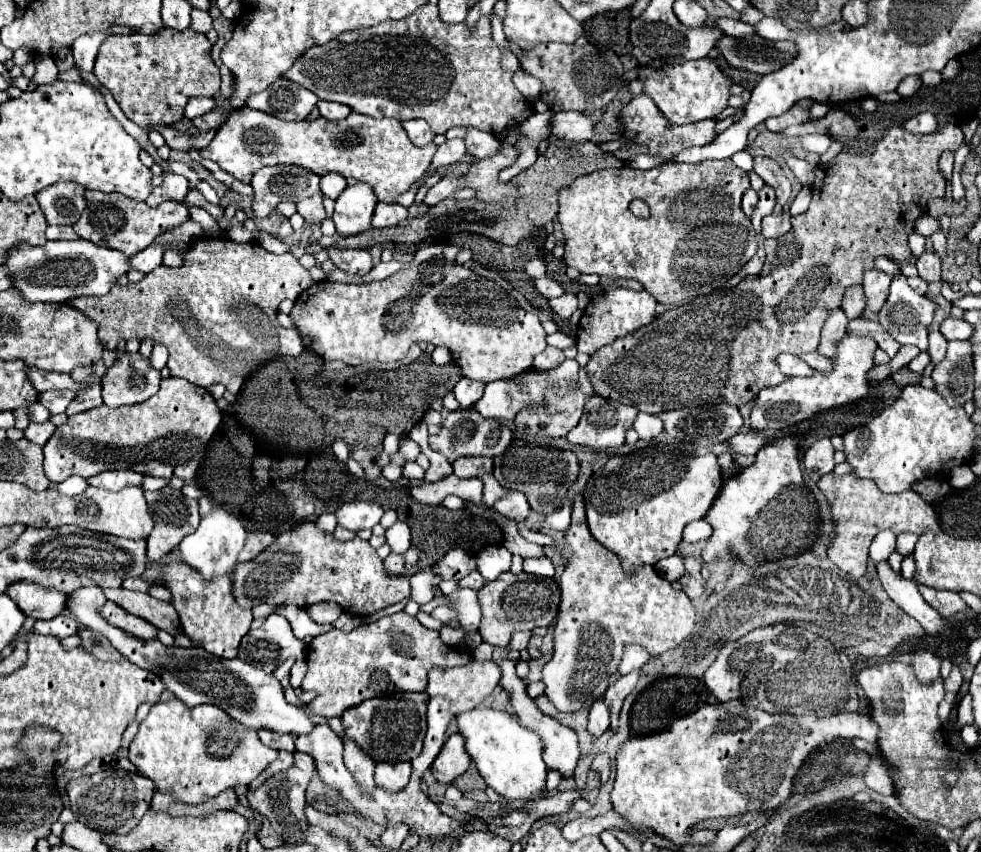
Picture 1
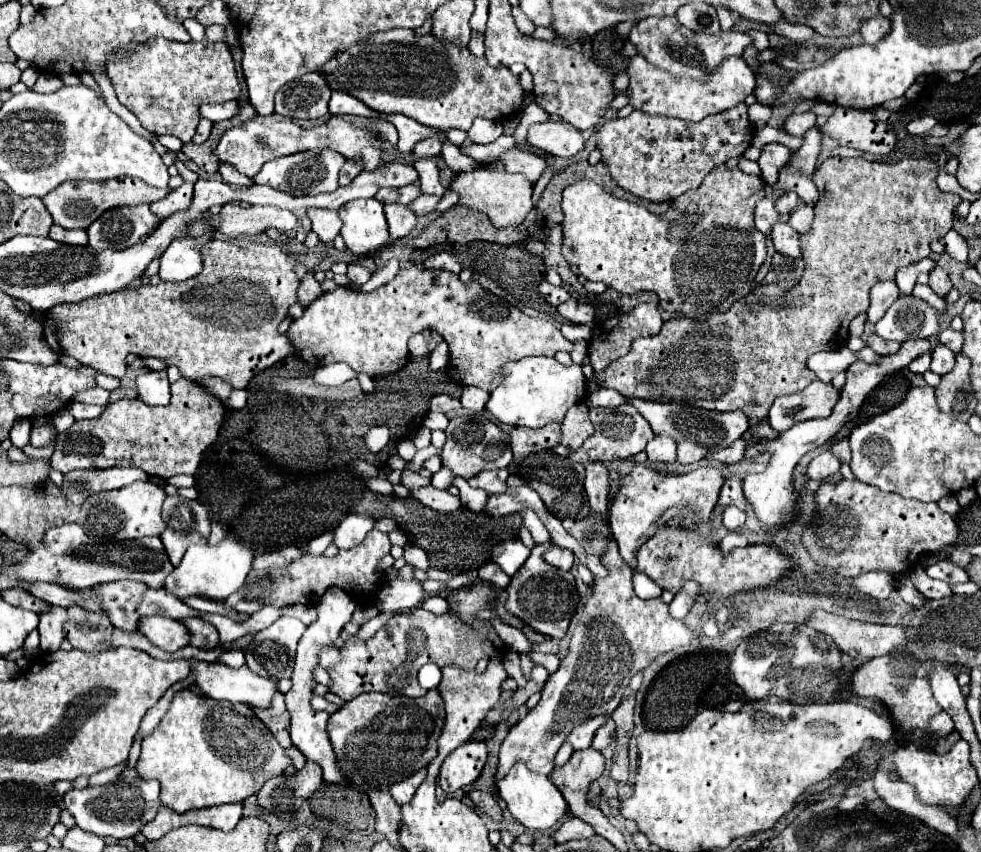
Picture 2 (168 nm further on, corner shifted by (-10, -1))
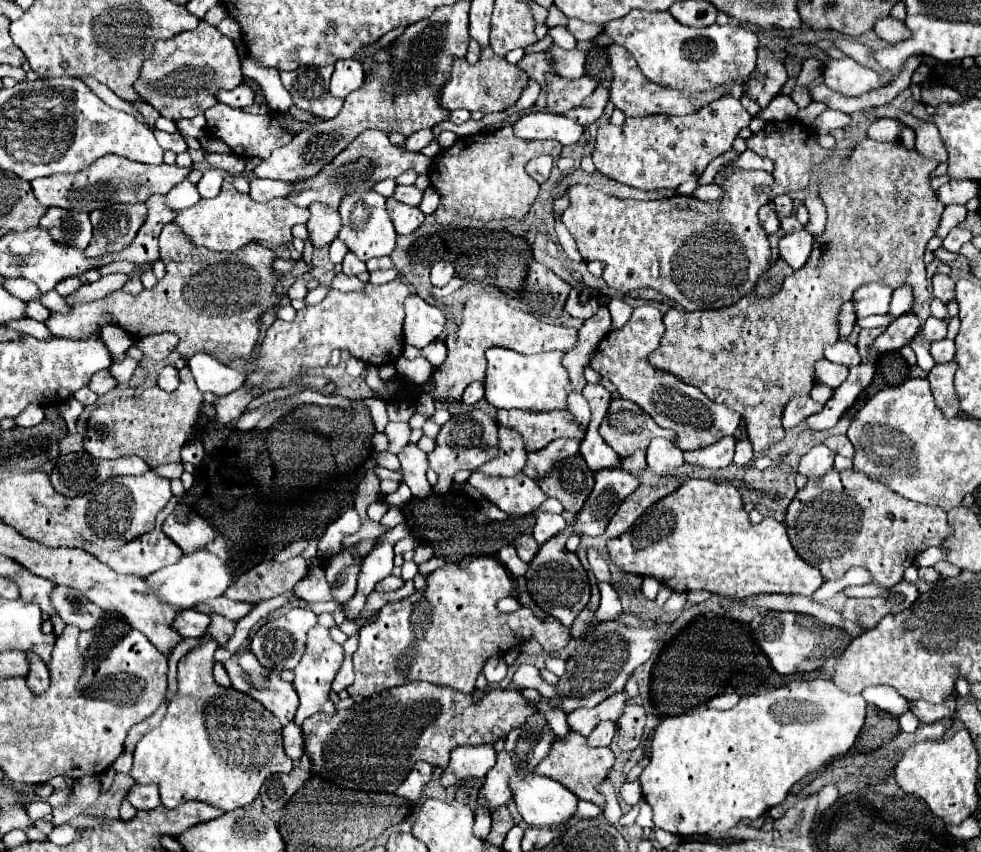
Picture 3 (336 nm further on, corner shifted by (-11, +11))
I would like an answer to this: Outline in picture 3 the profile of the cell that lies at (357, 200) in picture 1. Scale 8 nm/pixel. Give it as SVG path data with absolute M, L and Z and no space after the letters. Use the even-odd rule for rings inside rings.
M366 190L360 194L348 194L348 198L340 202L340 218L342 218L342 230L338 238L350 248L350 252L354 252L364 262L376 256L388 256L394 250L396 232L386 212L386 198L380 196L378 192Z

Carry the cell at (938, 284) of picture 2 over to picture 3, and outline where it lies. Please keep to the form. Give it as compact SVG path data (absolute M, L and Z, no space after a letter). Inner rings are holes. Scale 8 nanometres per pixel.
M936 272L932 276L932 294L934 298L940 298L942 302L950 302L954 298L954 280L946 274Z

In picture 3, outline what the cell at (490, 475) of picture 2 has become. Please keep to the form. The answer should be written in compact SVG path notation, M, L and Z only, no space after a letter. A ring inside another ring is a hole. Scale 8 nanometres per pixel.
M472 472L468 484L480 490L500 510L520 516L532 514L548 498L540 490L538 482L524 474L516 474L512 478L486 478L486 474Z

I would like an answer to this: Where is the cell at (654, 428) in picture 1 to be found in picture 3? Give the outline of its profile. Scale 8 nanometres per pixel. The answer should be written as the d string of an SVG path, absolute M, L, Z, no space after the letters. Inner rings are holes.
M654 438L646 452L648 452L648 468L660 476L684 464L682 450L674 446L674 442L668 438Z

